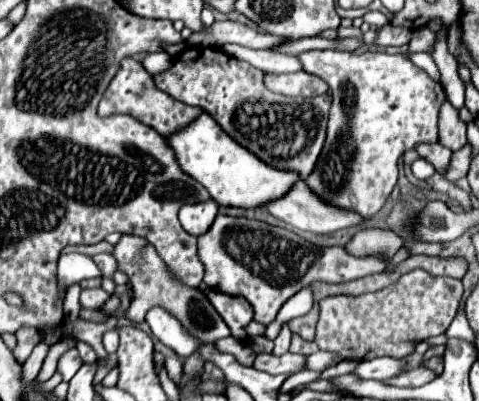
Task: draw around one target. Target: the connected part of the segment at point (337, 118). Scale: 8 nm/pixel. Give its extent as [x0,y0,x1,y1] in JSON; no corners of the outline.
[298,27,446,217]

